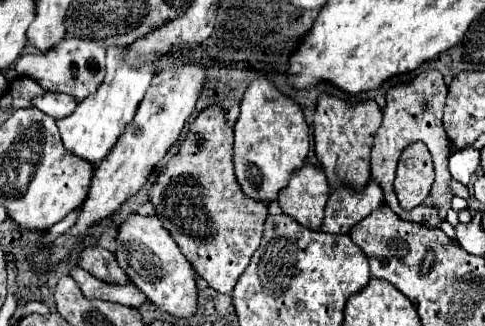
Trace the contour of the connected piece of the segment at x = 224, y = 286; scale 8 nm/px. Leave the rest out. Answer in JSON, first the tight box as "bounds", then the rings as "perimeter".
{"bounds":[149,105,269,293],"perimeter":[[[209,105],[197,115],[197,119],[191,123],[185,141],[179,145],[179,153],[171,157],[171,161],[161,169],[155,183],[149,189],[149,201],[155,207],[157,217],[161,219],[163,227],[171,233],[171,237],[177,241],[181,253],[187,257],[187,261],[193,265],[199,277],[207,281],[209,287],[213,287],[217,293],[227,293],[235,289],[235,281],[239,275],[247,269],[247,263],[251,261],[251,255],[259,247],[263,223],[269,213],[269,205],[265,201],[249,199],[233,169],[233,127],[225,119],[225,111],[221,105]]]}

